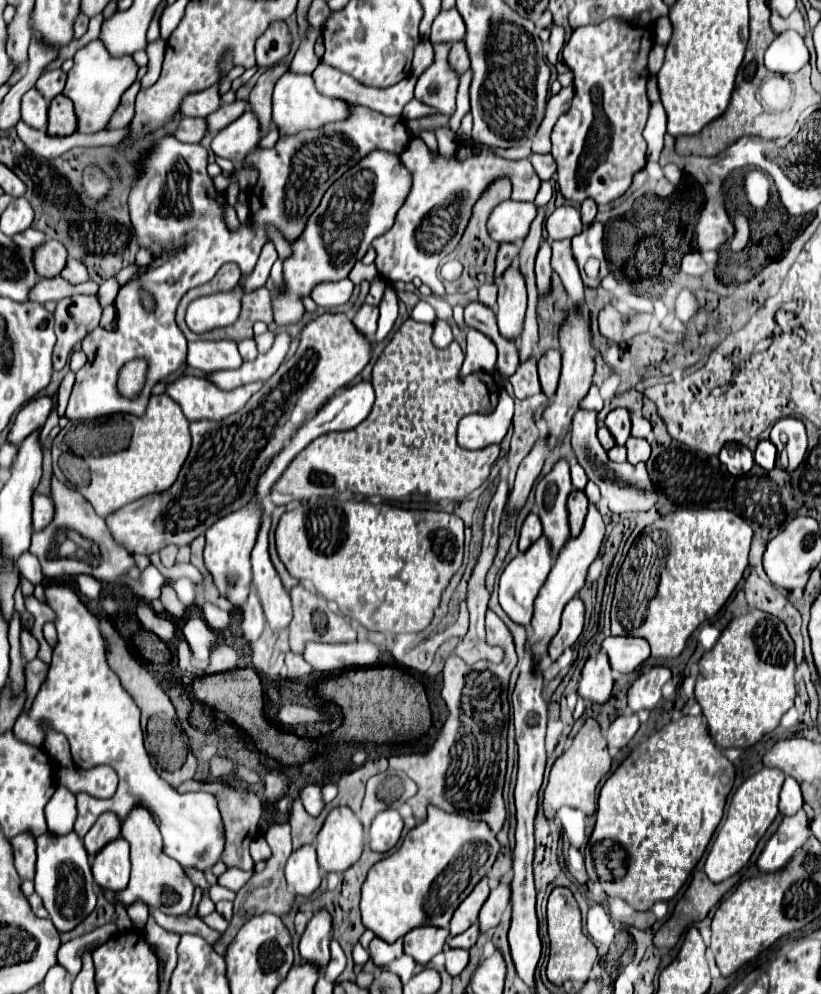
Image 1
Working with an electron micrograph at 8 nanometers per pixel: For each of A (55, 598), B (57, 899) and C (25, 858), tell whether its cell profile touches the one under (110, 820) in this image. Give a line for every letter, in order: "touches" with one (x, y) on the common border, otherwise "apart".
A: touches (98, 818)
B: touches (84, 848)
C: apart

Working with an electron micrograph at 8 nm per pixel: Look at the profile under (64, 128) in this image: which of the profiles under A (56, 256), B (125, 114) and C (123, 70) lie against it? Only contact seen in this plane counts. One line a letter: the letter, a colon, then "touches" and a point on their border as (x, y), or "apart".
A: apart
B: apart
C: touches (73, 109)

